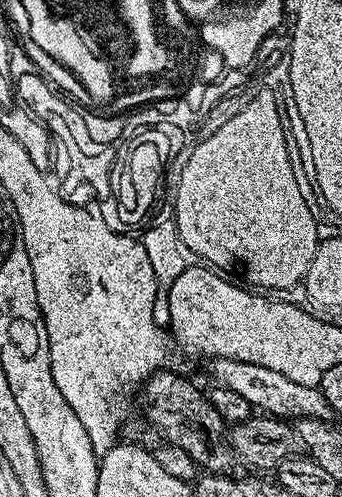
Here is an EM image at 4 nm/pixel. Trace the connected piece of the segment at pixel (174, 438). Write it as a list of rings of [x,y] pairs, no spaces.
[[[161,370],[155,372],[149,380],[144,381],[140,398],[144,404],[144,412],[154,427],[160,428],[163,438],[169,444],[177,444],[190,458],[200,466],[213,460],[220,464],[227,456],[229,449],[216,448],[216,444],[225,443],[226,423],[211,405],[207,395],[199,392],[190,381],[176,372]]]

